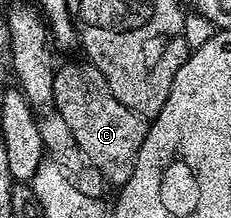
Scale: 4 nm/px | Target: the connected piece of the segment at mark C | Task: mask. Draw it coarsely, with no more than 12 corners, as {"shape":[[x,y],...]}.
{"shape":[[87,61],[55,69],[54,108],[107,183],[149,125]]}

